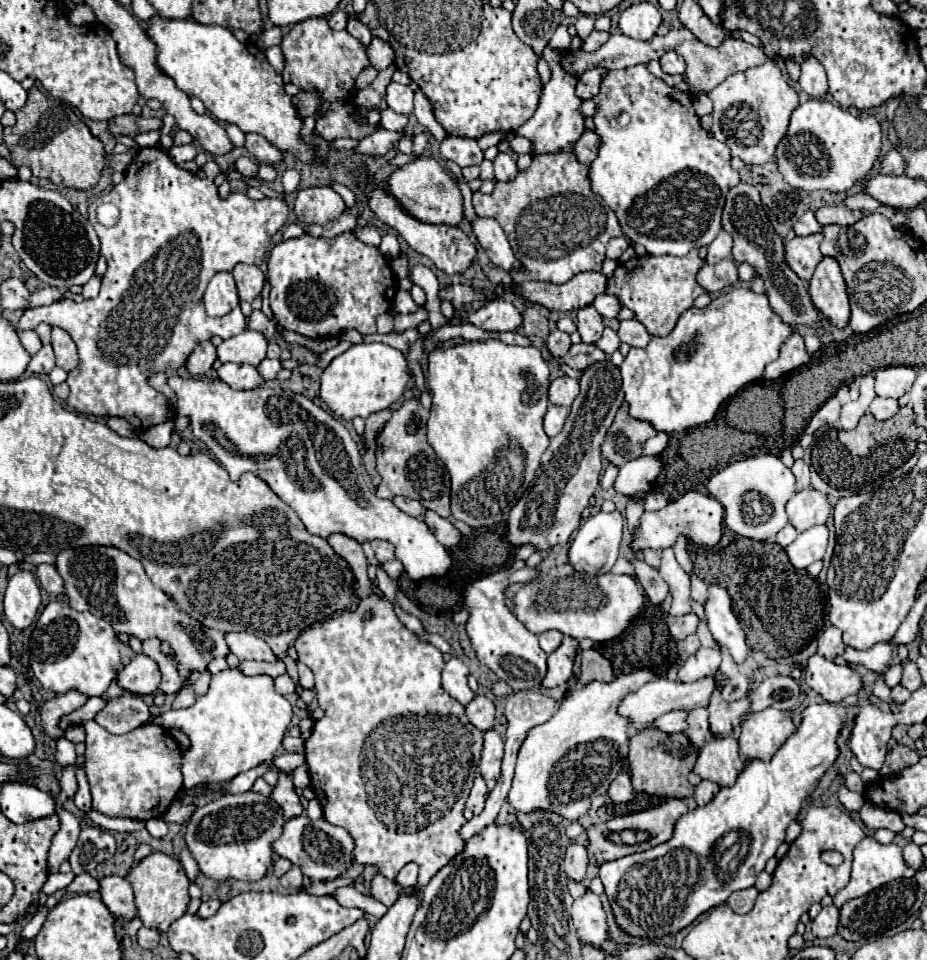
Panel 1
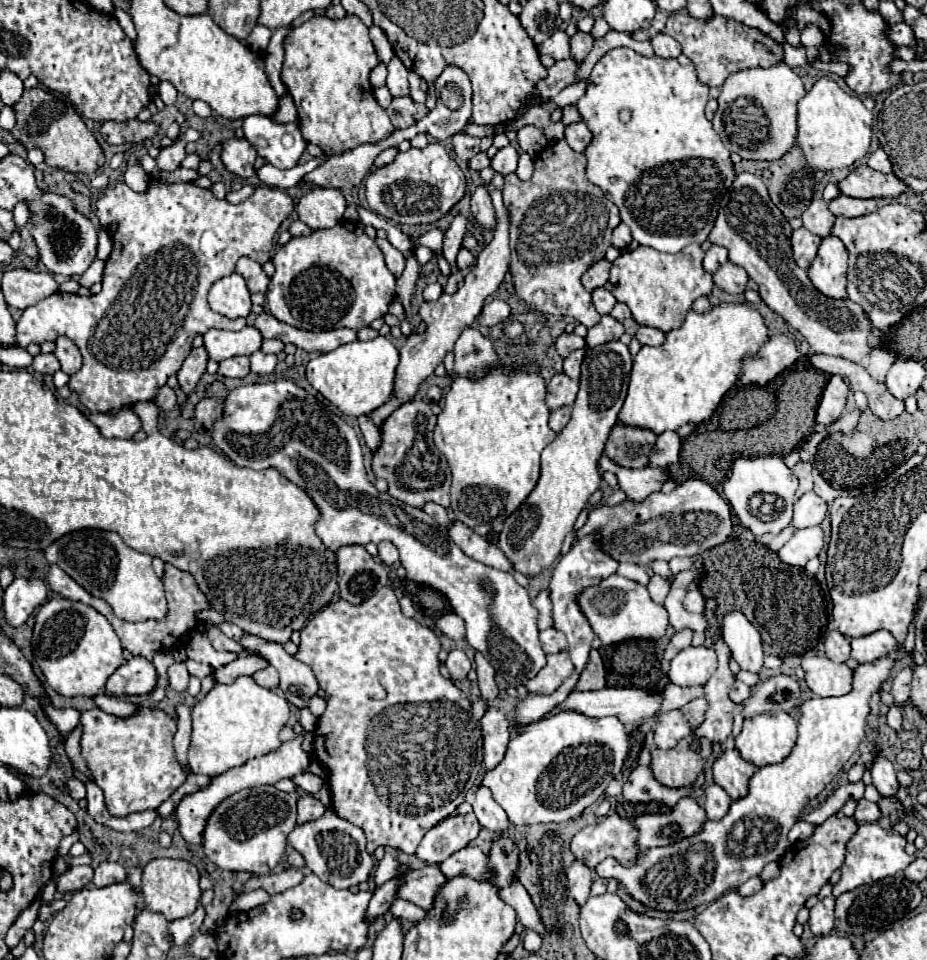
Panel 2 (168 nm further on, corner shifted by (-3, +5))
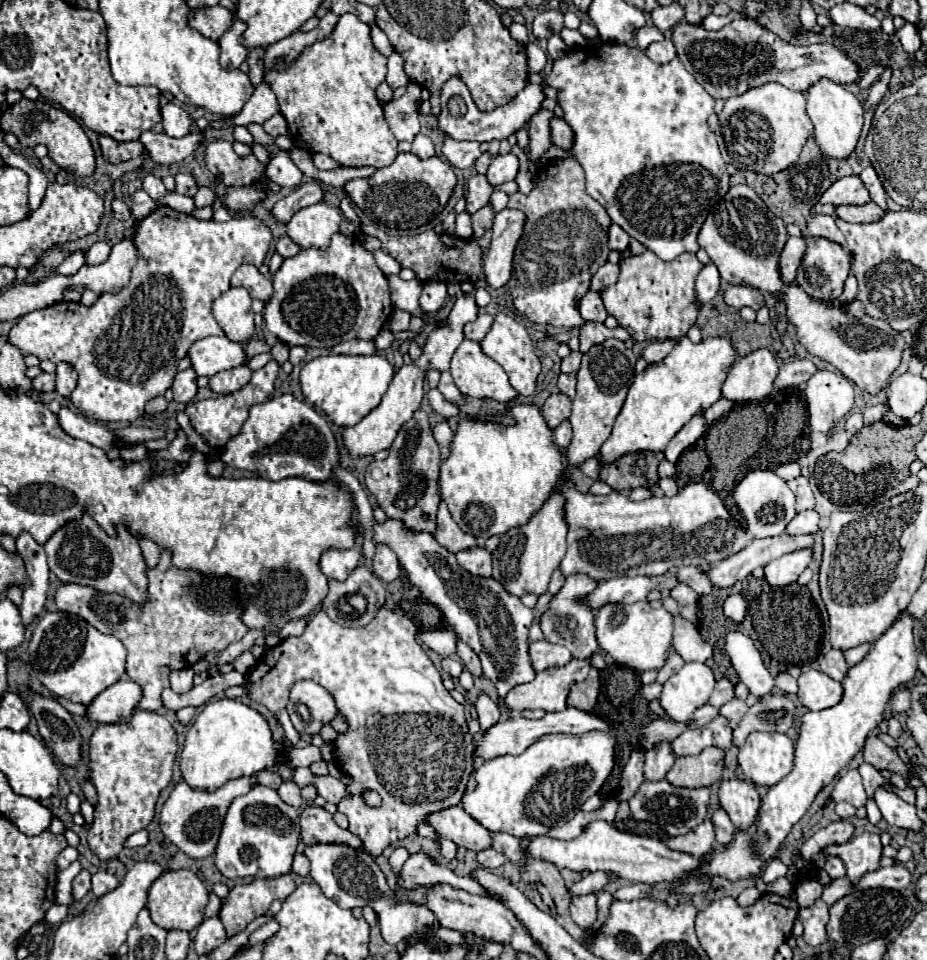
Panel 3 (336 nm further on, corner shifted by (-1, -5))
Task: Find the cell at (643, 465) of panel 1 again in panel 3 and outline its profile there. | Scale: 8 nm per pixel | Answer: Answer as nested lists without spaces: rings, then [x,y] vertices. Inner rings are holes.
[[[694,414],[692,420],[670,440],[664,456],[666,456],[670,462],[676,462],[678,456],[680,456],[688,446],[692,446],[706,430],[708,430],[708,424],[706,424],[704,414]]]

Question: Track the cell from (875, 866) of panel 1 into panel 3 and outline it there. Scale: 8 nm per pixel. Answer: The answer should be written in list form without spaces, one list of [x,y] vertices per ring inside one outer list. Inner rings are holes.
[[[864,832],[846,844],[828,846],[824,852],[842,858],[842,862],[846,864],[848,878],[856,882],[856,878],[860,878],[864,872],[878,868],[878,860],[882,856],[882,844],[878,834]]]

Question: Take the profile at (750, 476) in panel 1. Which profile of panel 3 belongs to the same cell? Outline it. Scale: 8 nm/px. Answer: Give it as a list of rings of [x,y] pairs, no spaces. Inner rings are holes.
[[[754,470],[750,472],[734,490],[734,500],[738,504],[738,508],[742,510],[746,524],[748,524],[748,532],[754,538],[768,538],[768,536],[780,536],[786,528],[786,524],[796,516],[794,510],[794,494],[788,488],[788,484],[778,478],[774,472],[770,470]]]

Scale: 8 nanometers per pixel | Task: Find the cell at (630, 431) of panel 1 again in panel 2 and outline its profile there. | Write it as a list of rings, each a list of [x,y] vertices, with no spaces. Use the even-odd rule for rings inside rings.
[[[616,422],[612,428],[604,454],[624,468],[644,468],[656,434],[646,428],[632,428]]]

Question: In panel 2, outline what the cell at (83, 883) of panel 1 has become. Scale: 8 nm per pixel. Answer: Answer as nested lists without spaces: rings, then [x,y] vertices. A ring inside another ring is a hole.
[[[72,866],[66,874],[58,878],[58,890],[60,892],[74,892],[82,890],[92,882],[92,868],[90,866]]]

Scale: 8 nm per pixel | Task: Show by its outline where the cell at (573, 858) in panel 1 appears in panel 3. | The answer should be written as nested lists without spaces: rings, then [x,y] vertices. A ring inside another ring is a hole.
[[[586,894],[586,896],[580,896],[580,898],[572,898],[570,912],[572,912],[572,920],[582,930],[588,930],[596,922],[596,894]]]

